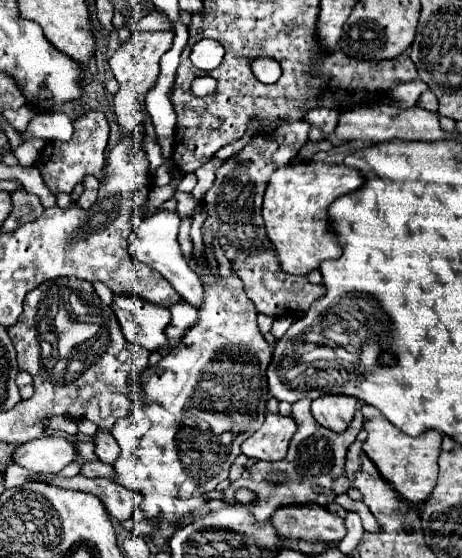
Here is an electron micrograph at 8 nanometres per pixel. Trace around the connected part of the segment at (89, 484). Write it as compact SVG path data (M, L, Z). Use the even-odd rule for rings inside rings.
M76 475L72 479L62 479L62 477L52 477L52 479L42 479L54 485L60 485L64 489L76 489L76 491L84 491L84 493L94 493L96 497L102 499L102 503L106 505L108 513L118 519L118 521L126 521L132 517L134 507L138 503L142 503L142 495L136 491L130 491L110 479L88 479L84 475Z

